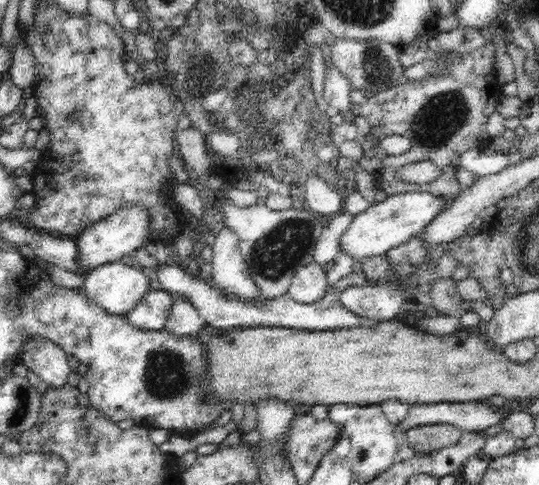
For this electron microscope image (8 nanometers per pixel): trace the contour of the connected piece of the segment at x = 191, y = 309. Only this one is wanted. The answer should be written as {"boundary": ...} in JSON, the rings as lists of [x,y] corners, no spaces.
{"boundary":[[[181,300],[172,305],[167,316],[164,330],[171,335],[196,335],[205,321],[195,306],[188,300]]]}

